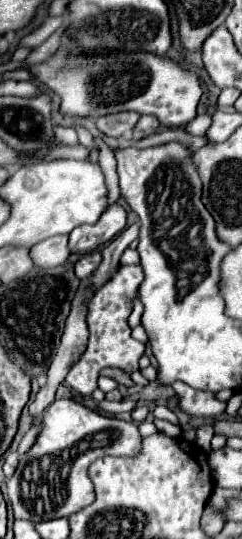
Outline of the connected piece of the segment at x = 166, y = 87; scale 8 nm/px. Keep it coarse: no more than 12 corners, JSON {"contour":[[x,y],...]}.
{"contour":[[147,53],[67,55],[29,71],[61,111],[197,117],[195,73]]}

